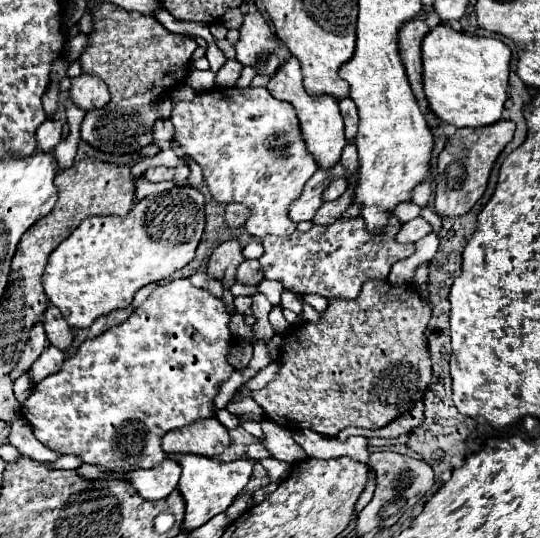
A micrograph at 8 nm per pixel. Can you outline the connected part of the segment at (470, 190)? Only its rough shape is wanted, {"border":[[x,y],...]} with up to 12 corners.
{"border":[[515,124],[459,128],[437,162],[435,212],[461,216],[483,196]]}

